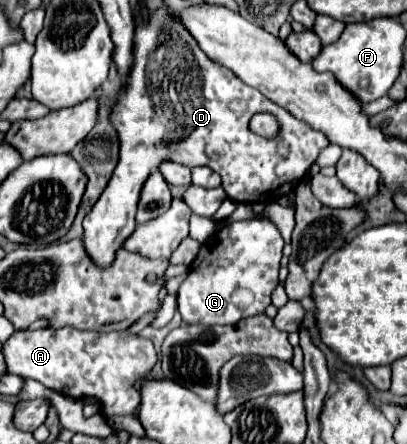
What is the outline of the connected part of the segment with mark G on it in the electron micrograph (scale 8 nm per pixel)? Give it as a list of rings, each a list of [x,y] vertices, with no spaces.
[[[269,218],[223,224],[205,244],[201,244],[197,258],[189,266],[189,276],[179,288],[177,304],[183,316],[183,322],[203,324],[203,326],[237,324],[241,318],[265,312],[265,308],[271,304],[271,292],[279,284],[279,264],[283,256],[283,246],[285,246],[285,240]]]

